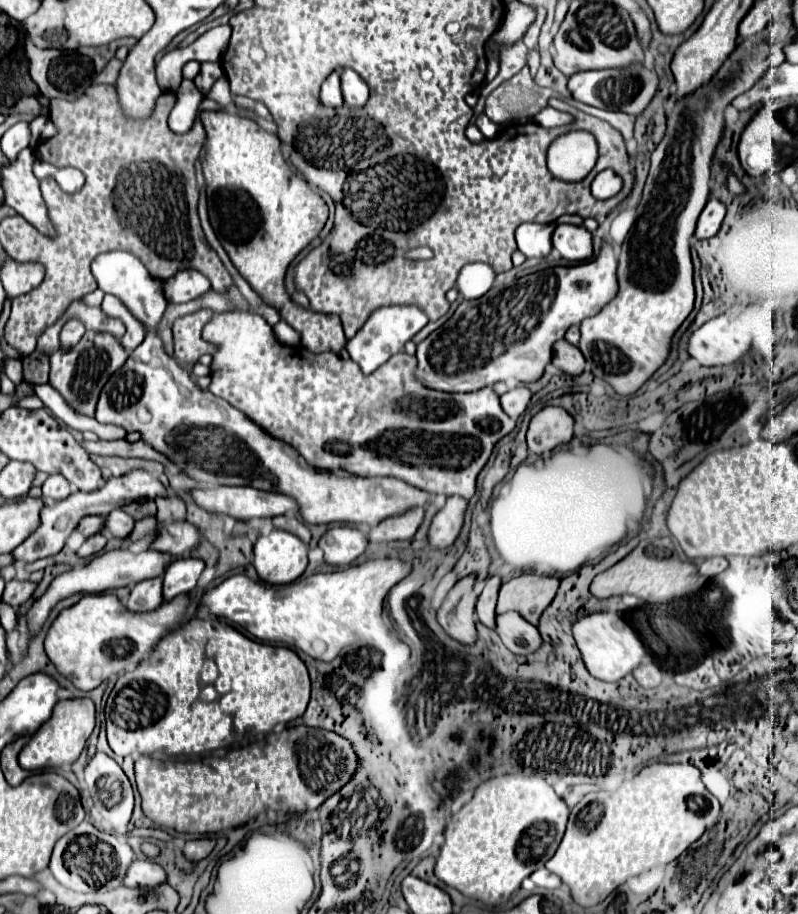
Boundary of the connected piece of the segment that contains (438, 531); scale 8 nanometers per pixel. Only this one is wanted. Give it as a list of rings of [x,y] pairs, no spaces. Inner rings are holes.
[[[449,496],[447,504],[441,512],[437,512],[437,516],[433,518],[433,524],[429,528],[429,544],[433,548],[447,548],[451,546],[461,528],[463,528],[463,516],[465,516],[465,508],[467,508],[467,500],[461,496]]]

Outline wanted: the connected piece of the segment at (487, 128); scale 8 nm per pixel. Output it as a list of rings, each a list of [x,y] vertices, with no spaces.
[[[479,114],[475,122],[477,122],[477,128],[485,134],[485,138],[489,138],[489,140],[491,140],[491,138],[495,138],[495,136],[497,136],[499,126],[495,126],[495,124],[485,116],[485,114]]]

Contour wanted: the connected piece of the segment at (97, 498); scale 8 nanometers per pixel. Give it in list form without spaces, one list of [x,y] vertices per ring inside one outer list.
[[[131,470],[129,474],[125,476],[119,476],[119,478],[111,478],[107,480],[107,484],[95,492],[77,492],[61,502],[53,502],[49,506],[43,508],[41,512],[41,526],[35,530],[35,534],[31,534],[23,544],[19,544],[15,550],[13,550],[13,560],[15,562],[35,562],[39,558],[47,558],[47,556],[55,556],[63,546],[65,546],[65,540],[69,538],[69,534],[75,530],[75,522],[79,522],[79,518],[83,516],[107,516],[113,508],[121,508],[129,502],[137,502],[137,500],[155,500],[157,496],[167,496],[167,488],[155,478],[151,476],[149,472],[145,470]]]

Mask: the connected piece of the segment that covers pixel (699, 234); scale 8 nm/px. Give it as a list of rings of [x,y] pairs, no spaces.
[[[711,198],[703,212],[699,214],[699,220],[697,220],[697,228],[695,228],[695,238],[711,238],[719,232],[721,228],[721,222],[725,218],[725,206],[717,200],[717,198]]]

